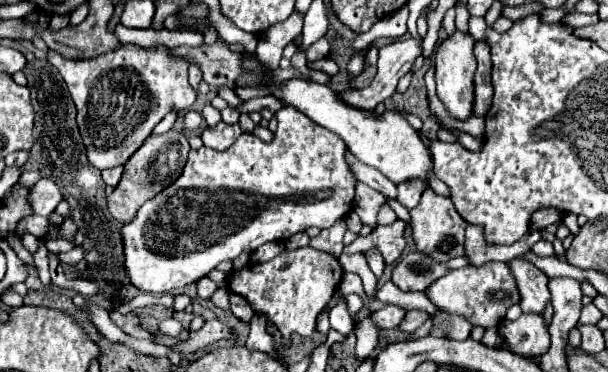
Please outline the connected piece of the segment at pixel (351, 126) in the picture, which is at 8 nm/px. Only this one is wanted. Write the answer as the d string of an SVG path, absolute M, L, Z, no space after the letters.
M242 53L242 71L244 71L244 75L240 75L236 79L238 87L266 87L268 93L272 97L276 97L282 105L296 107L300 113L304 113L308 119L312 119L316 125L340 135L344 139L344 143L348 145L348 151L356 159L378 169L380 173L384 173L394 185L408 181L412 177L420 177L420 179L428 181L426 175L432 169L428 149L420 141L418 133L410 127L410 123L398 111L386 109L382 113L376 113L376 111L364 111L364 109L350 107L338 97L338 93L330 85L320 85L320 83L306 81L306 79L288 79L282 83L270 81L270 79L266 79L266 75L272 69L268 65L264 65L262 61L258 61L254 53Z

